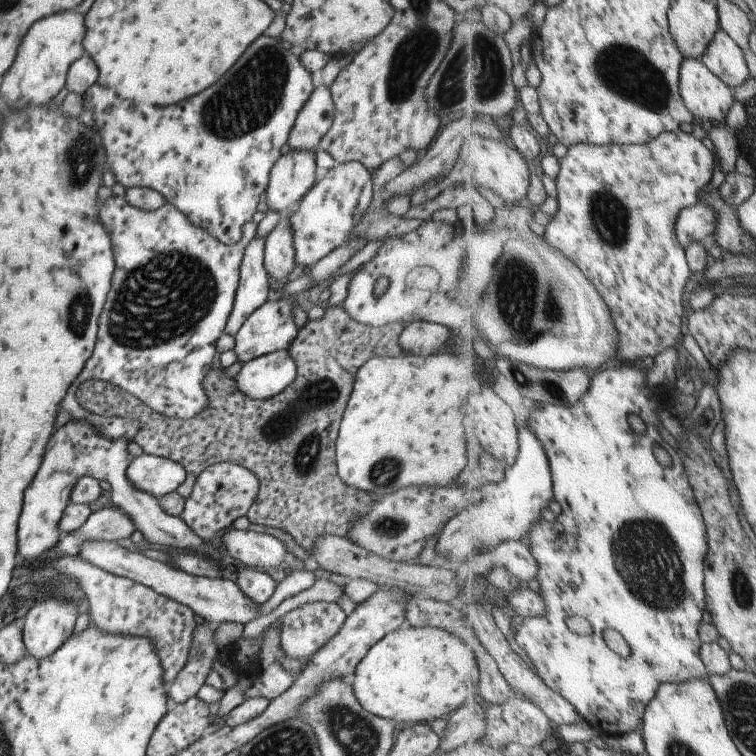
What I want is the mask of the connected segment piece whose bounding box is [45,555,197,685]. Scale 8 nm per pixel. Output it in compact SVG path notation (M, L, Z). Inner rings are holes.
M65 555L58 557L53 561L48 561L46 567L52 567L58 570L59 573L66 575L75 584L86 593L88 604L90 605L90 617L93 625L102 633L107 633L115 636L134 636L146 638L153 647L155 654L159 658L160 665L163 669L162 679L167 685L176 679L176 676L181 672L181 669L186 666L189 658L192 638L197 628L196 620L194 620L194 612L192 608L181 603L176 603L176 600L170 599L165 595L160 595L152 588L146 587L144 584L129 580L125 577L112 575L105 572L87 561L82 560L78 555Z

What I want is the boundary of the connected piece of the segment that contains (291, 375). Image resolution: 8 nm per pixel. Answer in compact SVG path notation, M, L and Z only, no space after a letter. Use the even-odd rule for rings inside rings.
M288 349L275 351L244 363L235 377L238 389L249 398L268 399L294 382L298 366Z

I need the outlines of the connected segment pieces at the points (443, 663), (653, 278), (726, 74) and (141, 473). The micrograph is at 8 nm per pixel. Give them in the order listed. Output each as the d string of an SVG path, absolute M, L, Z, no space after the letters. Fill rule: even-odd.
M413 626L387 633L357 665L351 680L355 698L367 712L392 722L428 723L444 715L449 717L458 708L476 702L481 696L481 666L476 656L477 646L470 650L460 640L454 634L435 627Z
M684 130L679 132L667 131L658 139L655 139L649 144L632 144L632 145L598 145L595 143L587 144L581 143L569 148L569 153L561 160L562 173L557 179L558 187L558 202L559 210L555 214L552 222L546 228L546 238L550 245L556 246L561 252L576 262L576 266L580 265L583 271L590 276L590 278L597 284L599 291L605 296L605 300L609 302L610 309L613 310L613 316L617 322L619 332L621 333L621 346L619 347L619 356L615 364L634 364L638 360L646 359L647 357L656 357L662 354L668 348L677 347L680 345L681 338L686 334L687 329L684 324L684 316L686 316L686 304L684 304L684 296L686 296L686 286L692 278L692 270L688 264L688 256L686 250L682 247L677 234L677 223L679 222L682 212L692 205L700 202L680 202L680 190L682 196L686 196L686 200L698 200L700 194L698 190L702 186L707 186L715 178L715 171L717 170L715 154L712 154L709 146L706 146L702 140L698 140L692 134L686 134ZM680 170L684 170L684 180L688 186L680 186ZM690 182L700 182L702 186L692 186Z
M723 29L718 32L701 60L732 89L742 86L752 76L744 49Z
M147 453L131 458L126 470L126 477L133 488L154 498L177 491L186 476L185 467L179 461Z

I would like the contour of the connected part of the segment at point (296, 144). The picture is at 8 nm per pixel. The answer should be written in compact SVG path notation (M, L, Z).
M314 88L306 105L299 112L290 132L288 146L291 150L311 151L316 154L320 142L326 137L334 121L335 105L329 88Z

